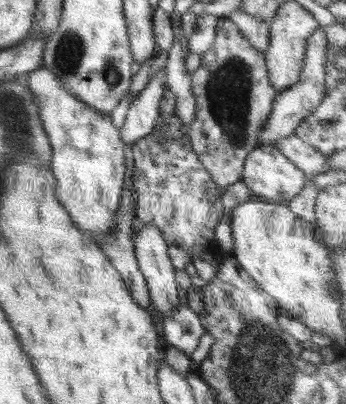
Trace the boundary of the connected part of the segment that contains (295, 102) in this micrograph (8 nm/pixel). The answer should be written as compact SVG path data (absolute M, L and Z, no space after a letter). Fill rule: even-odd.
M319 26L307 41L305 61L299 81L278 93L274 98L271 112L257 135L257 141L259 141L260 146L274 146L279 139L295 135L295 129L300 125L300 122L307 118L314 111L314 108L318 107L320 102L325 98L327 89L324 82L324 77L326 77L324 74L324 65L327 61L328 50L329 45L326 34L323 32L321 26Z

